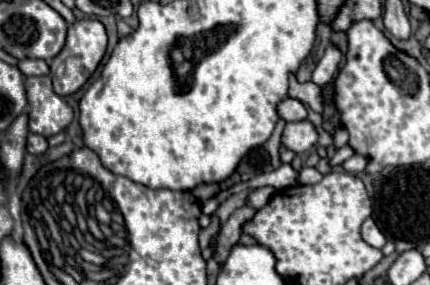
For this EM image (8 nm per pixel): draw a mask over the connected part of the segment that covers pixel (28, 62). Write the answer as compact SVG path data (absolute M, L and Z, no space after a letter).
M23 58L23 60L19 60L17 68L21 70L23 76L47 76L49 74L47 62L37 60L37 58Z

